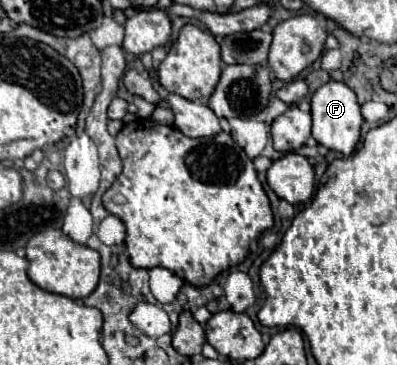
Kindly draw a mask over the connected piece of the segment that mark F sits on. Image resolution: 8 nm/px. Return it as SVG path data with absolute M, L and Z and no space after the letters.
M331 80L323 84L311 98L311 116L313 116L313 138L321 146L329 150L337 150L343 156L349 156L355 150L359 142L363 116L361 116L361 106L357 102L355 92L345 82Z

